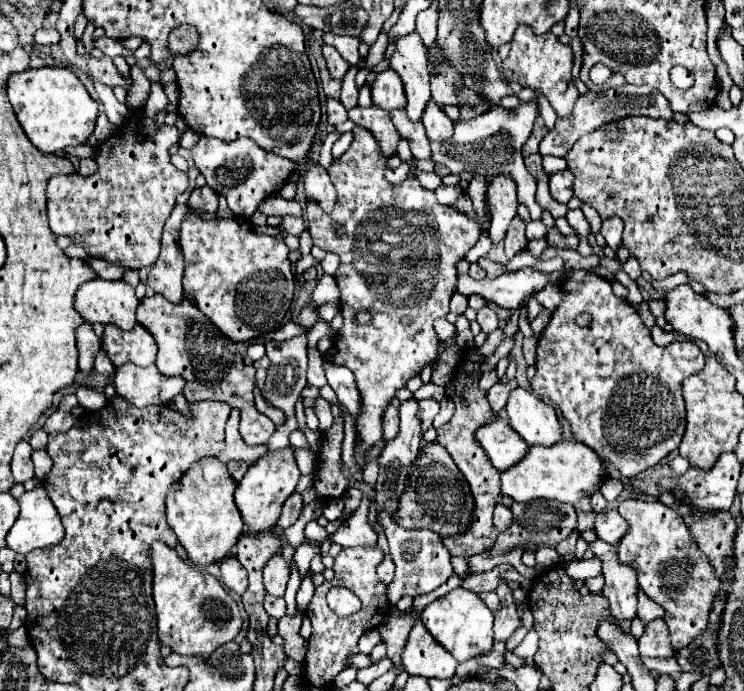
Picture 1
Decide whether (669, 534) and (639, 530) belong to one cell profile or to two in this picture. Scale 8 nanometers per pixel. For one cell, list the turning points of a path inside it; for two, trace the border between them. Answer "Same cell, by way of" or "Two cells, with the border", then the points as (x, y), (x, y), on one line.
Same cell, by way of (654, 530)

